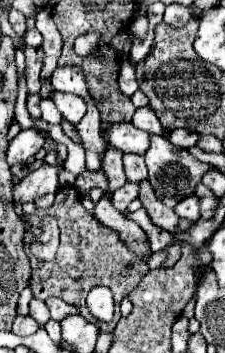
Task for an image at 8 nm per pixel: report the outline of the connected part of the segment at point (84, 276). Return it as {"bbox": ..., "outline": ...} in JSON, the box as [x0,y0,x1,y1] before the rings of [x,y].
{"bbox":[31,187,149,333],"outline":[[[59,187],[57,195],[55,195],[55,203],[47,213],[53,215],[59,223],[61,245],[57,249],[57,257],[49,263],[31,259],[33,295],[37,299],[47,299],[51,295],[61,297],[65,303],[73,303],[75,307],[79,307],[81,315],[87,321],[93,321],[101,333],[111,333],[115,329],[121,313],[119,313],[119,309],[115,309],[115,317],[111,323],[101,323],[95,317],[91,317],[85,307],[85,297],[87,297],[89,289],[97,287],[97,285],[107,285],[113,291],[115,305],[119,305],[123,295],[131,293],[137,287],[137,283],[141,281],[141,277],[149,271],[149,267],[147,267],[149,259],[137,259],[137,255],[133,255],[129,251],[129,247],[123,243],[123,239],[119,237],[117,231],[105,227],[91,213],[87,213],[87,209],[79,201],[79,191],[75,187]]]}

